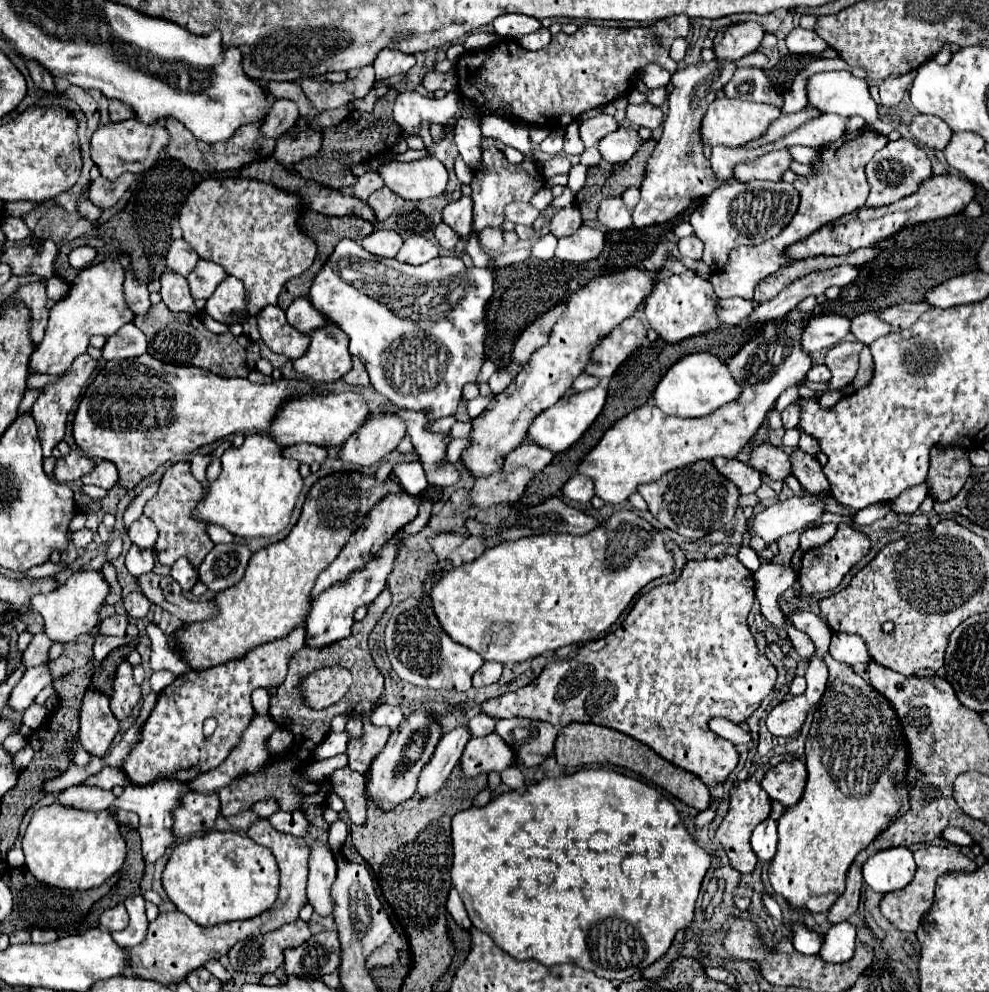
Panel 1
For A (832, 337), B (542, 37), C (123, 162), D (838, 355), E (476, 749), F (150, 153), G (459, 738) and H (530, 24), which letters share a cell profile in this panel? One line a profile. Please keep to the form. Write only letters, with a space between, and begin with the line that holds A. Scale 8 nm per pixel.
A
B
C F
D
E
G
H

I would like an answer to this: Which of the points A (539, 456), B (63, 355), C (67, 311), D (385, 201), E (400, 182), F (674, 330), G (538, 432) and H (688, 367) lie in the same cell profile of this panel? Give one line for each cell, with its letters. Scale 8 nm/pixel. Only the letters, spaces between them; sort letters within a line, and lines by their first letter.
A
B C
D
E
F
G
H

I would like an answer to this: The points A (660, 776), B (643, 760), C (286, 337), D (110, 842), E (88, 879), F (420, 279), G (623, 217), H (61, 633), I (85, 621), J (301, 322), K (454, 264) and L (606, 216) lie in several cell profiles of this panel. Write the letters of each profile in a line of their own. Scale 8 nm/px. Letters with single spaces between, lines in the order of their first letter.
A B
C
D E
F K
G L
H I
J

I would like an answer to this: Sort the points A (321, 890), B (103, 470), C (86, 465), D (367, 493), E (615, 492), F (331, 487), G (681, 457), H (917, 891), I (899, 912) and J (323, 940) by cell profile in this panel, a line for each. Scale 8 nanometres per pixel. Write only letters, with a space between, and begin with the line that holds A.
A
B
C
D F
E G
H I
J

